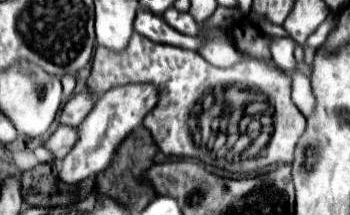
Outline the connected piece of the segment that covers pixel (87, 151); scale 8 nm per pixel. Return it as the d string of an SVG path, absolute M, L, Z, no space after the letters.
M126 85L104 93L94 103L86 119L76 127L78 139L70 149L70 153L62 159L62 167L58 171L60 181L80 183L104 171L104 167L108 167L108 163L112 161L112 155L116 155L116 147L120 145L120 139L124 139L128 131L134 131L136 127L142 125L142 119L156 105L156 101L158 101L158 93L150 85Z

